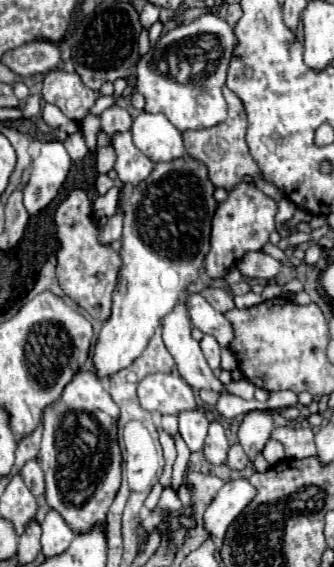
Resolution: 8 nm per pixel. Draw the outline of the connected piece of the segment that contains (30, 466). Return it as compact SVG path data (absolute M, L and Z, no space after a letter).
M30 459L30 461L22 467L20 473L24 475L24 481L28 483L28 489L32 491L32 495L38 497L38 495L44 493L44 471L42 471L38 459Z

